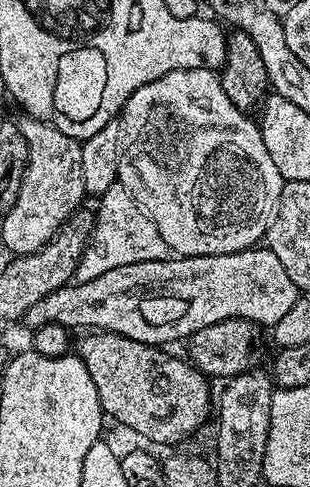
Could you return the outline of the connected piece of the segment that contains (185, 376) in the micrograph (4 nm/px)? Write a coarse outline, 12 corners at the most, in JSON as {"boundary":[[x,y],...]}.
{"boundary":[[90,331],[76,355],[107,418],[158,445],[212,413],[189,360]]}

